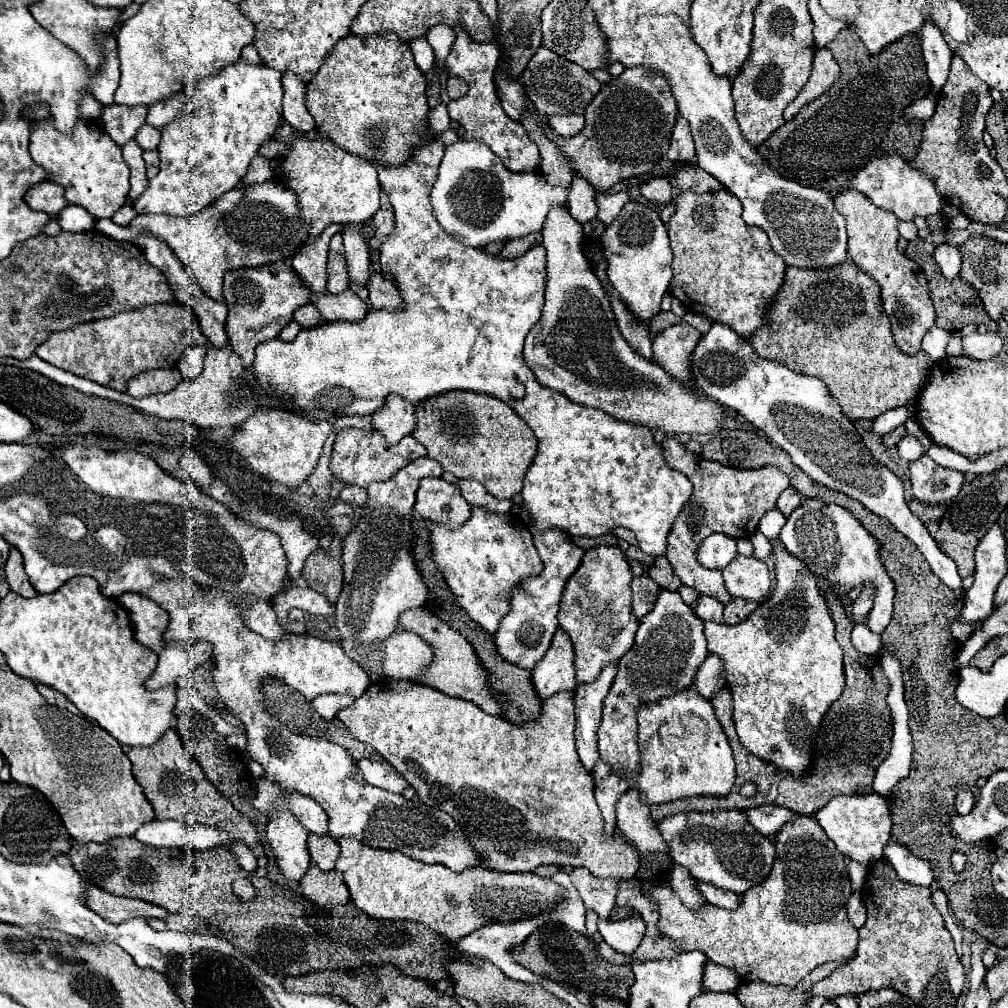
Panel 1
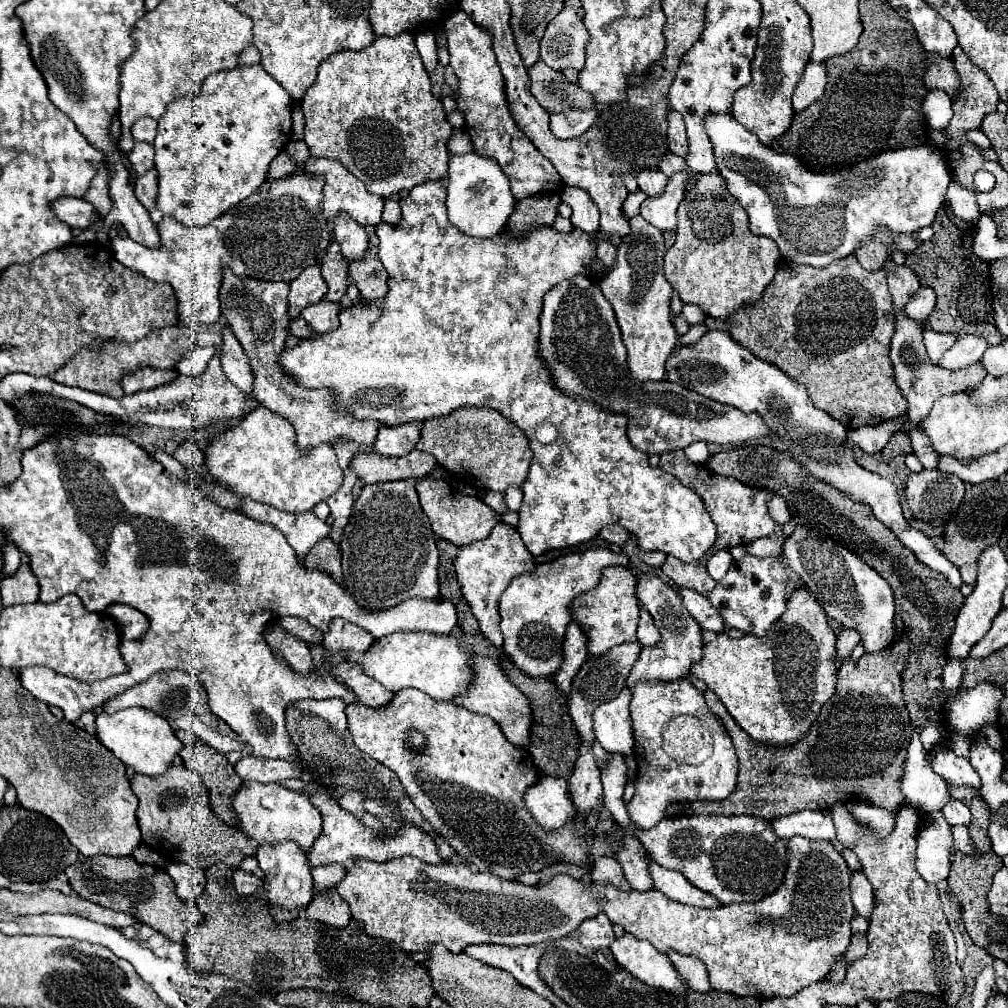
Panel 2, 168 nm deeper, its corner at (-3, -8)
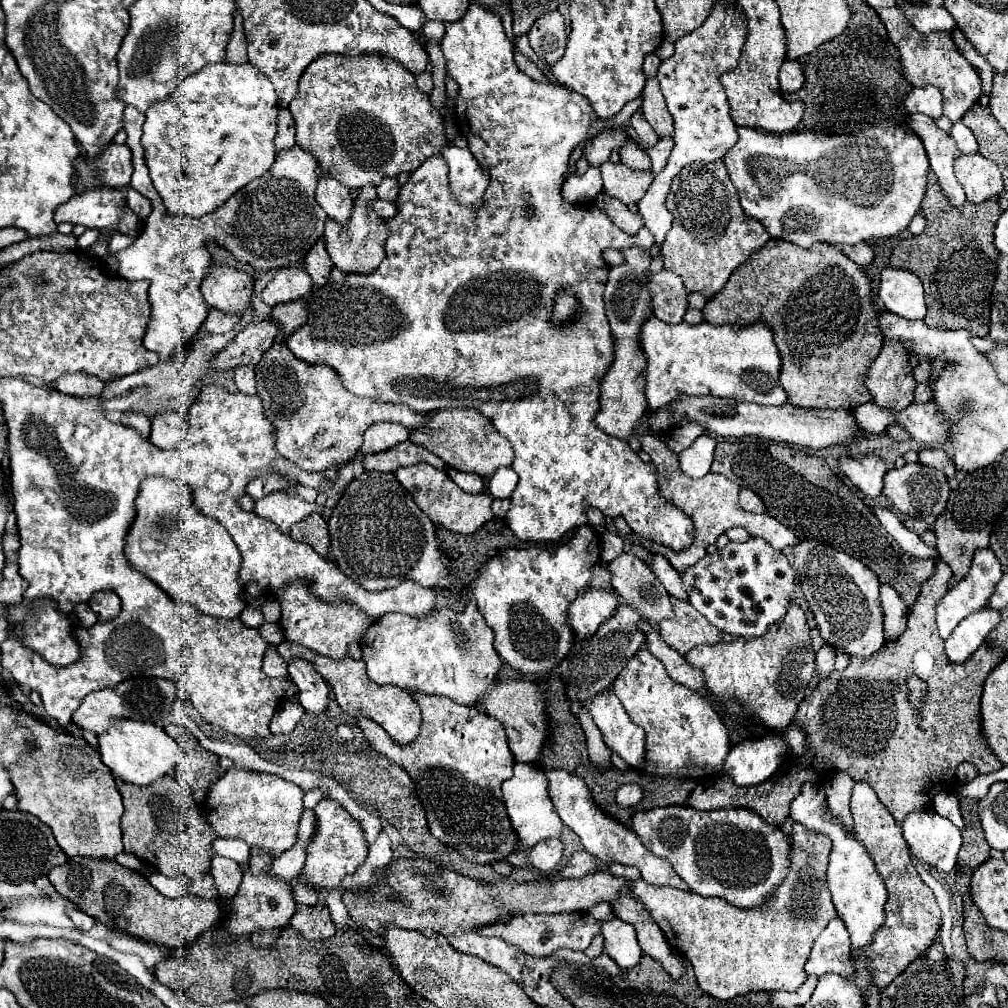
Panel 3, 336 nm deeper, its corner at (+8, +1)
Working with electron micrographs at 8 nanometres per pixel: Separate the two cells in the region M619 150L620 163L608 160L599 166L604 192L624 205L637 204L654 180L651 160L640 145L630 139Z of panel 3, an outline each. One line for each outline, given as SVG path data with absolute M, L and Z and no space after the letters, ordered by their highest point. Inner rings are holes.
M629 139L627 144L619 147L619 150L620 160L625 167L630 167L630 169L634 169L635 171L651 170L650 157L641 149L637 142Z
M608 160L599 167L601 168L604 192L609 197L619 199L624 205L637 204L654 180L651 170L635 171L630 167L625 167L622 162L613 163Z

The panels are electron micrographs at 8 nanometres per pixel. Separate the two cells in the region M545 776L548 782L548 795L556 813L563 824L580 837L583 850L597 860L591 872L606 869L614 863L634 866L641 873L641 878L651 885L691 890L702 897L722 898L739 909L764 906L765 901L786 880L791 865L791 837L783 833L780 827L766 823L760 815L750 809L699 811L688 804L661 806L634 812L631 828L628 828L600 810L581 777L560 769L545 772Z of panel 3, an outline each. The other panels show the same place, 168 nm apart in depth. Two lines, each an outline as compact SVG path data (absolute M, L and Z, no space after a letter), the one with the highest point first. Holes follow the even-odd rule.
M560 769L545 772L545 776L548 782L548 795L556 813L563 824L570 827L580 837L583 850L597 860L594 863L595 868L592 868L591 872L606 869L607 866L614 863L620 863L624 866L637 868L641 873L641 878L651 885L689 890L688 884L678 876L674 867L666 859L661 859L644 847L638 835L631 828L622 826L622 823L606 816L600 810L581 777Z
M686 805L634 812L631 829L642 845L666 859L691 892L725 899L739 909L764 906L790 868L791 837L750 809L699 811Z

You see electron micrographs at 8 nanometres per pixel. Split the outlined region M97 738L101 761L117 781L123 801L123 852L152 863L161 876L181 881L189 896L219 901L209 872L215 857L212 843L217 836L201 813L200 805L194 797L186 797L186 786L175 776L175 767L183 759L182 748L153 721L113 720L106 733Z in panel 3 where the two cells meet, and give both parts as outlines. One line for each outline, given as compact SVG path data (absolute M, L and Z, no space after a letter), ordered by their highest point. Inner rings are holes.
M131 719L113 720L106 733L98 736L97 751L101 761L120 783L130 783L138 787L147 787L164 776L175 776L175 767L183 759L182 748L164 731L151 722L134 721Z
M167 775L147 787L138 787L130 783L117 784L123 801L121 830L123 833L123 852L135 855L154 865L161 876L176 878L184 886L186 894L204 901L219 901L214 878L210 875L211 861L215 857L212 843L217 839L212 827L208 824L200 805L194 797L186 797L186 786L177 781L176 776Z

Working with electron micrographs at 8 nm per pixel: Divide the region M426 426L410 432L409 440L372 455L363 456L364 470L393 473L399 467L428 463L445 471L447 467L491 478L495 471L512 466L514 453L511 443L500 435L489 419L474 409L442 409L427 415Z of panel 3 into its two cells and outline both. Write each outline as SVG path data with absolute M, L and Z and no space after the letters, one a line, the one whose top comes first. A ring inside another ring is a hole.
M442 409L427 415L427 419L425 427L410 432L409 441L434 453L447 467L489 479L499 468L512 466L514 453L511 443L479 411Z
M409 440L398 443L387 451L363 457L364 470L376 470L383 473L393 473L399 467L409 467L417 463L428 463L439 471L445 471L447 468L446 464L434 453L430 453L427 449L423 449L422 446Z

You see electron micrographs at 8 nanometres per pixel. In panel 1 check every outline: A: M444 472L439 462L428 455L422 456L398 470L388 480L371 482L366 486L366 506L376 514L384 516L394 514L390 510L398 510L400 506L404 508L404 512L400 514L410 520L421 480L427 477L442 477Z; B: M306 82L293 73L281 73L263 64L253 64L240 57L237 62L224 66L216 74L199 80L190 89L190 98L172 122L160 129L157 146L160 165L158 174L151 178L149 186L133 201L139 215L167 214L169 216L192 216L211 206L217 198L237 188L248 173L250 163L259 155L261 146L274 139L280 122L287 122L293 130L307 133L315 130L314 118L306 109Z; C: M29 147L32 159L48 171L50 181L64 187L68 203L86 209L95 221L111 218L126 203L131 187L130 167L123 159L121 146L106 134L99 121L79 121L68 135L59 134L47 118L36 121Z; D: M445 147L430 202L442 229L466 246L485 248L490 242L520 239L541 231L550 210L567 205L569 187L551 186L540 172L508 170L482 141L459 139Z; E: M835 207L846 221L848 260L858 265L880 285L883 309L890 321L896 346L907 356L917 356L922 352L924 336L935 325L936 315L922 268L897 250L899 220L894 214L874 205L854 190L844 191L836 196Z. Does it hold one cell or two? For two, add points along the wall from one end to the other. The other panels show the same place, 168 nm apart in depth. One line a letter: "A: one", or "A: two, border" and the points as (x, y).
A: one
B: two, border (283, 73), (280, 80), (283, 120)
C: one
D: one
E: one

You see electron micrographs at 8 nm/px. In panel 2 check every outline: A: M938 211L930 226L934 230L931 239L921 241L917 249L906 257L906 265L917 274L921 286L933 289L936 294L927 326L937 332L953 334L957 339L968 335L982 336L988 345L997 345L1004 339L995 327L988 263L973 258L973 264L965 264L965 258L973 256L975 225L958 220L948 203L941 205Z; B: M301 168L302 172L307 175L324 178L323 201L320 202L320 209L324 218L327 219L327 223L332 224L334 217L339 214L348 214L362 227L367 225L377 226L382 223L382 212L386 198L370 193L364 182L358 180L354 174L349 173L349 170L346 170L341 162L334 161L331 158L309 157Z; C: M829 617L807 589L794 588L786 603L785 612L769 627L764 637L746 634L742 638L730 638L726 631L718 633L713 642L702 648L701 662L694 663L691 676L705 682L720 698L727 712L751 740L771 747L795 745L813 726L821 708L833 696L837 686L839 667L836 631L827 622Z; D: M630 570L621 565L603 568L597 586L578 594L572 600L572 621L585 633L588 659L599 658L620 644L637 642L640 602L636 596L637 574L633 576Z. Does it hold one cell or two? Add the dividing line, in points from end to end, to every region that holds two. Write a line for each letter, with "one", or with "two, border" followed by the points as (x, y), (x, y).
A: one
B: one
C: one
D: one

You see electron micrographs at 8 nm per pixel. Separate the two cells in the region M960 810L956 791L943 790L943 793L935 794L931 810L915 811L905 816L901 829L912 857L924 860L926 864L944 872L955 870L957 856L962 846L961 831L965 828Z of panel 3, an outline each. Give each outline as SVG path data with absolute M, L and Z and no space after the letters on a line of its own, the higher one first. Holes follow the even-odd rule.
M943 790L943 793L935 794L932 810L954 823L960 832L965 828L956 791Z
M921 810L909 813L901 824L903 836L912 857L924 860L935 869L950 872L957 867L957 856L962 846L962 836L958 827L945 817L931 810Z

